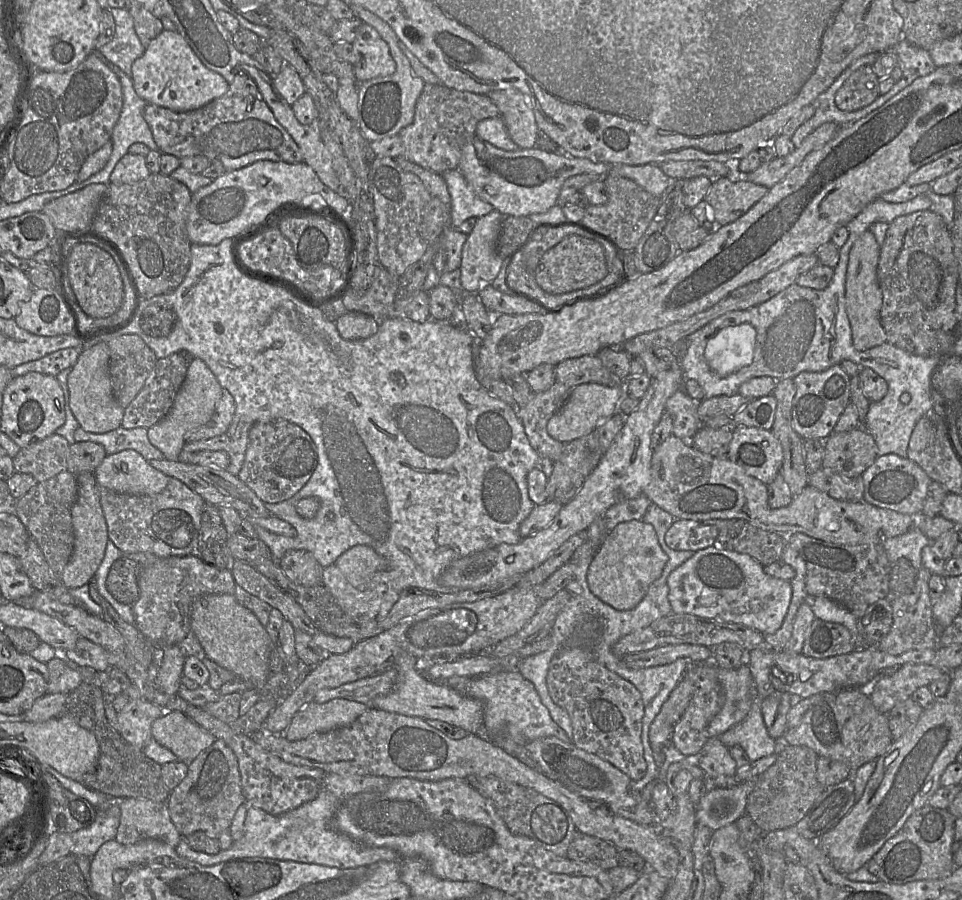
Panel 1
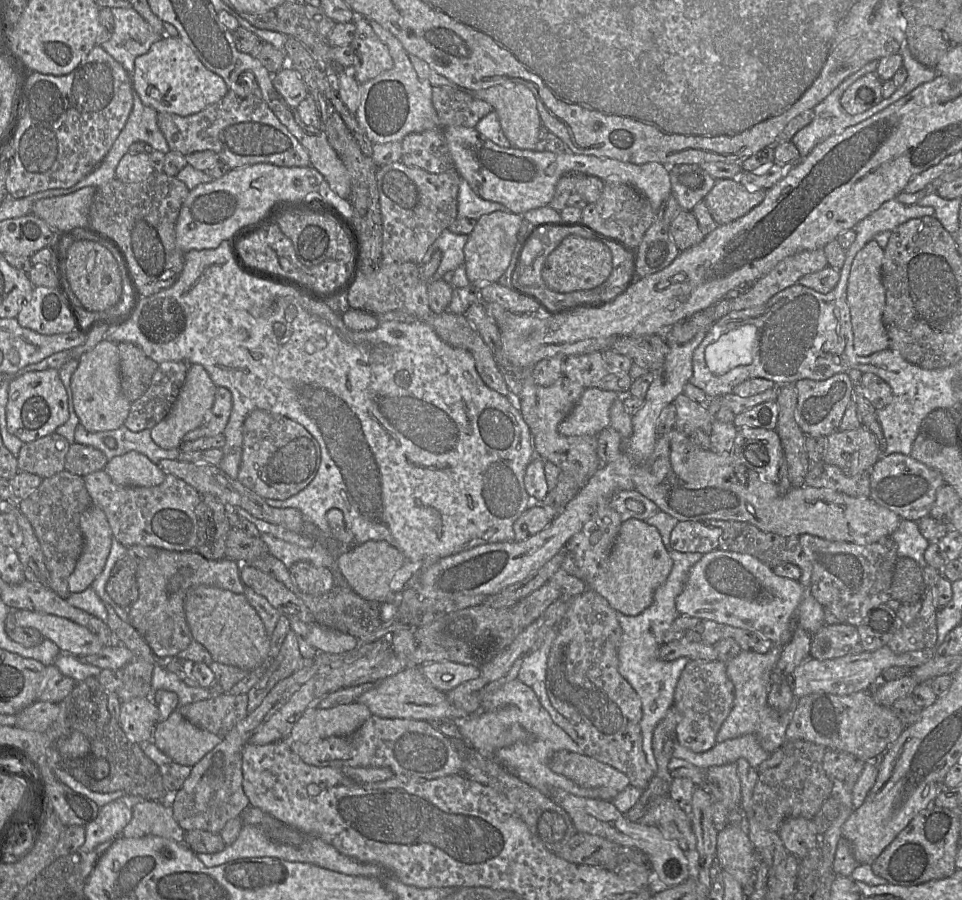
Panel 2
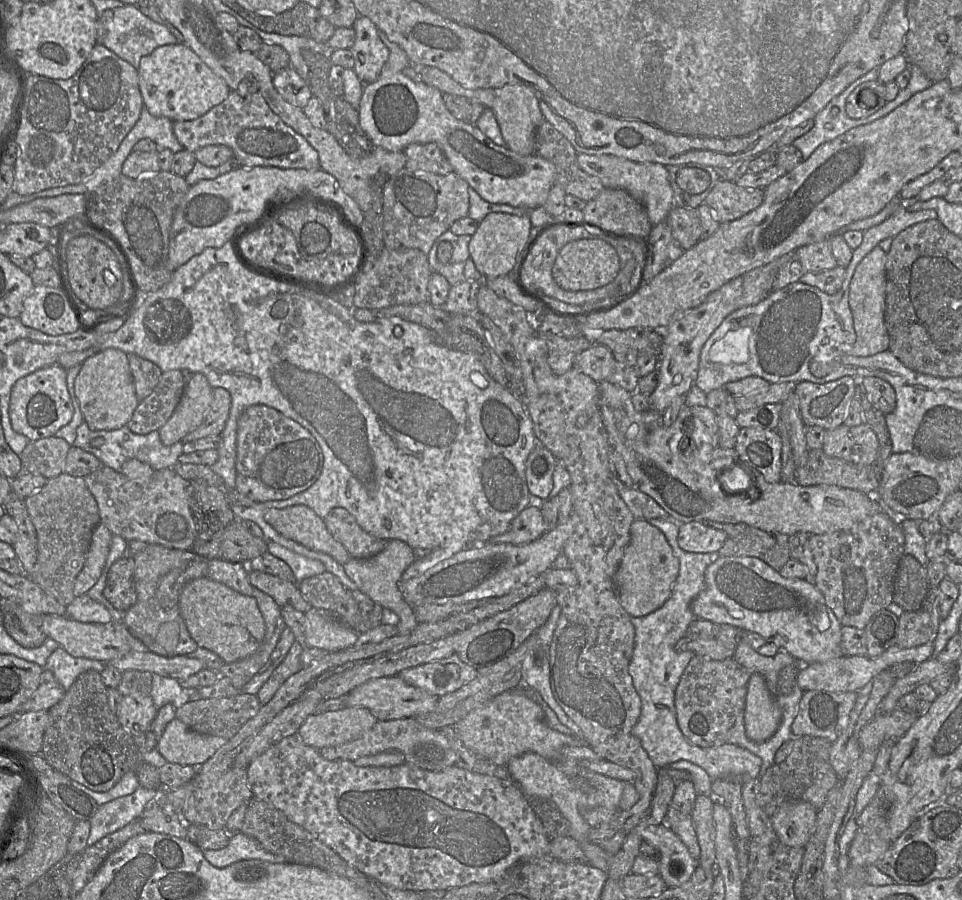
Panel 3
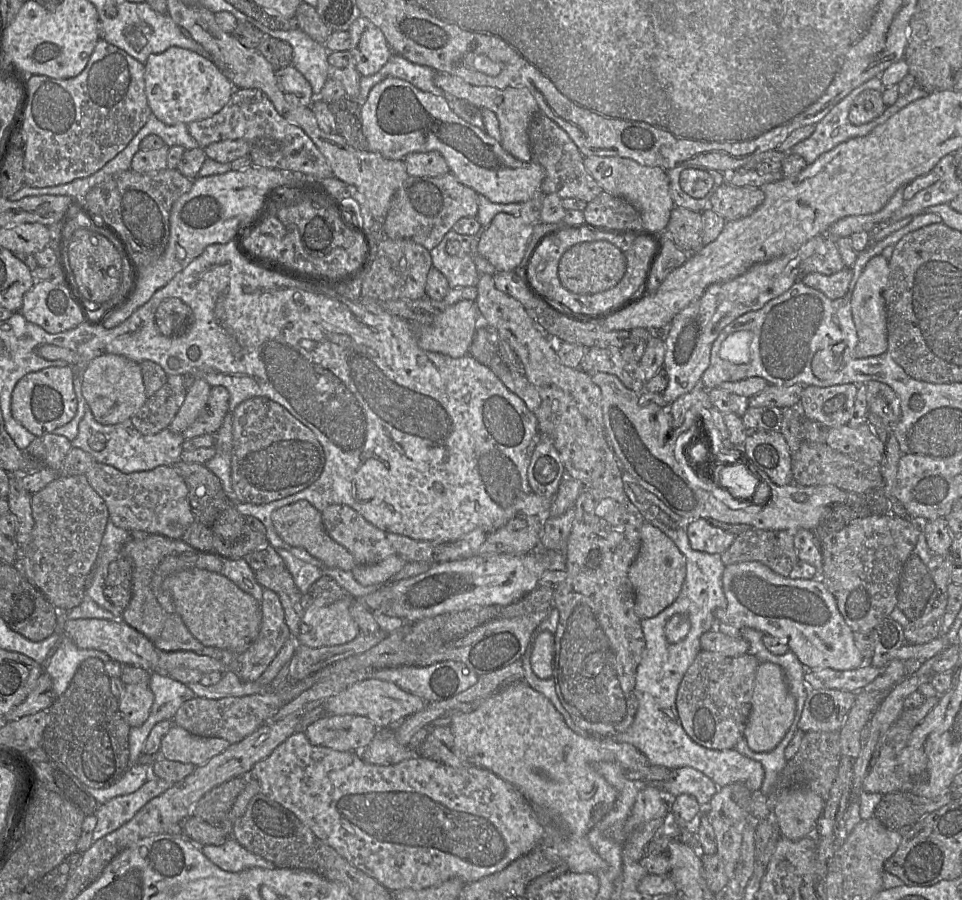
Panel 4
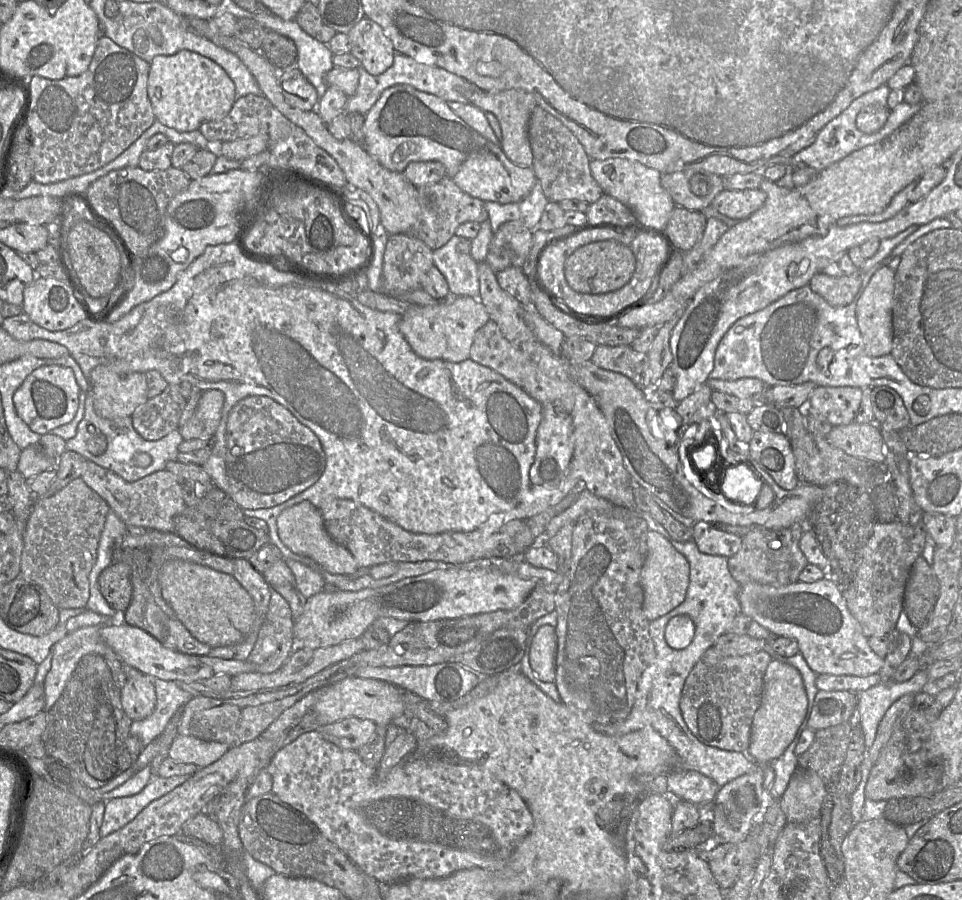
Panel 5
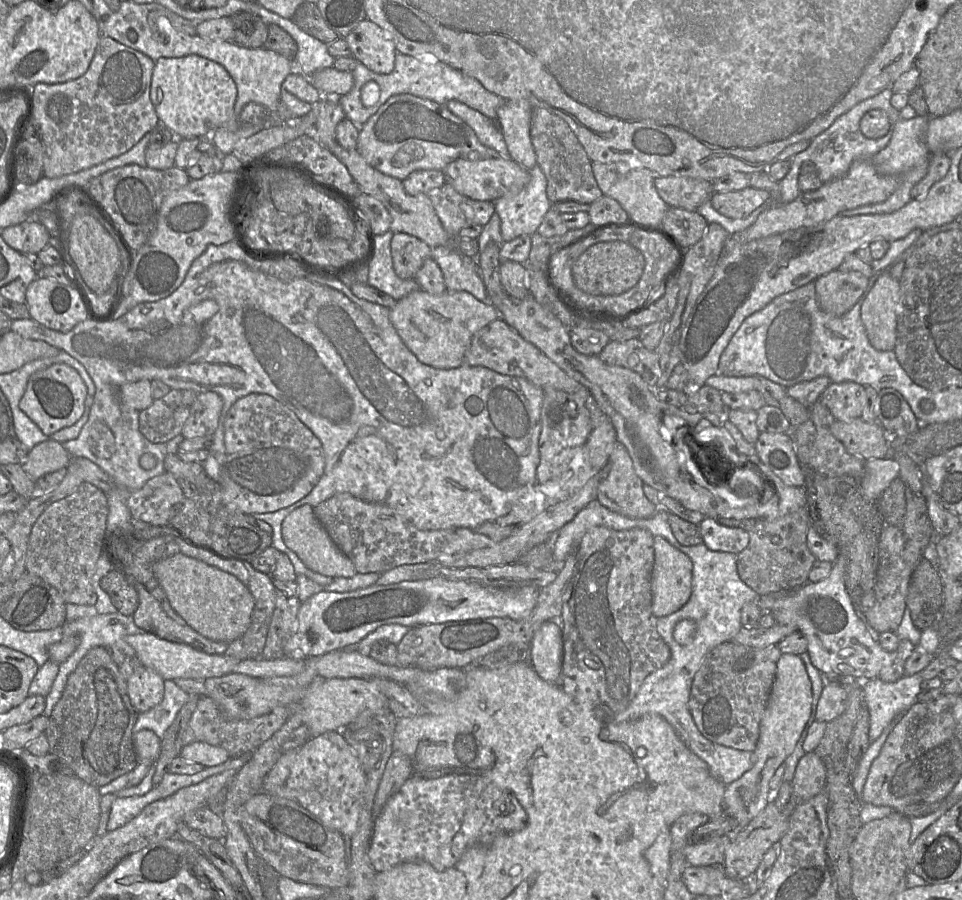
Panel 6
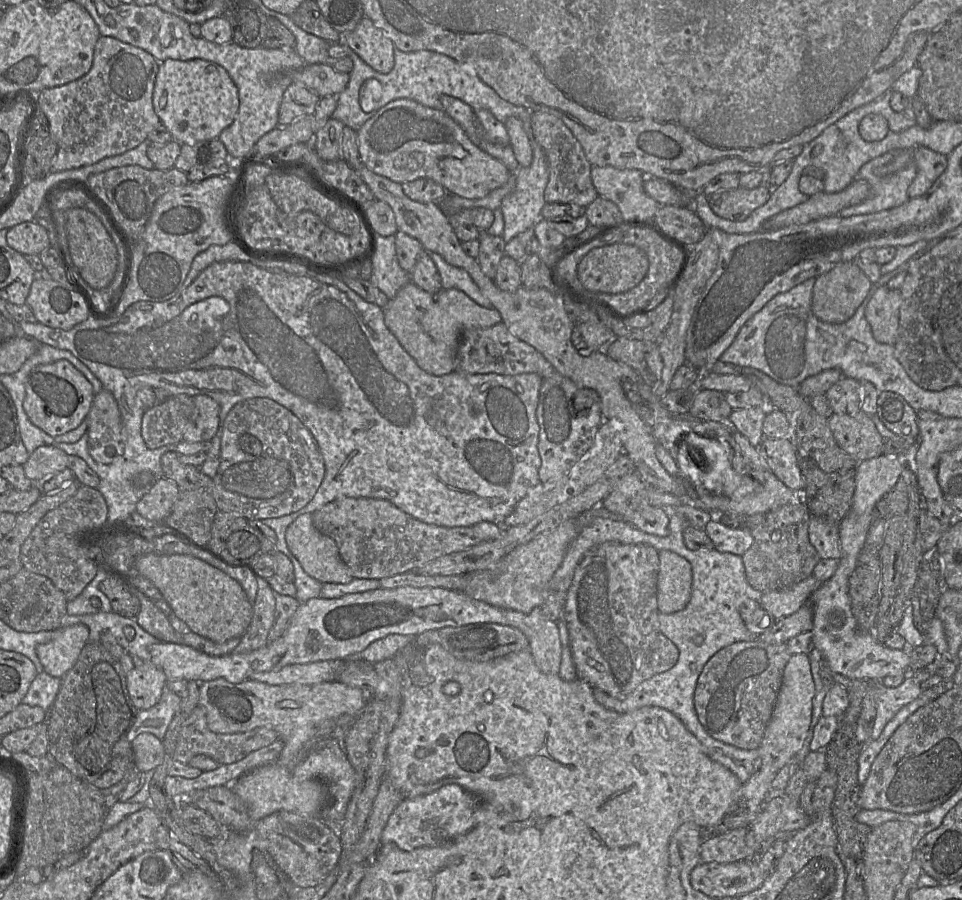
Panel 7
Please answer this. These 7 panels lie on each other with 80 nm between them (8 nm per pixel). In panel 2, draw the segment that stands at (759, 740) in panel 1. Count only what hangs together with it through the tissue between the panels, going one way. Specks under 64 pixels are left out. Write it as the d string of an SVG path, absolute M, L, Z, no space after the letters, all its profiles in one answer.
M754 734L717 742L711 749L700 753L680 745L675 738L672 752L672 757L687 760L703 771L712 766L736 763L739 758L746 759L752 768L757 769L769 756Z

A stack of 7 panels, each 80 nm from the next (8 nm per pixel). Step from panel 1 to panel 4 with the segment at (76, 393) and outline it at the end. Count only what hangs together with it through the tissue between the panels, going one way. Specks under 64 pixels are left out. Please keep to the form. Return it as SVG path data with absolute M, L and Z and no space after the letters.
M103 354L91 360L81 371L81 389L87 407L103 425L131 419L147 398L139 363L116 354Z

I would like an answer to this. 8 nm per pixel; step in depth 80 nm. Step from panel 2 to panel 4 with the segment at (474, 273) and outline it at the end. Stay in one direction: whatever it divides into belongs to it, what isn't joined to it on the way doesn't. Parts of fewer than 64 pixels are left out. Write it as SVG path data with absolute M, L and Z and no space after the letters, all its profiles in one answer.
M498 213L490 224L481 229L478 236L477 254L485 258L496 270L515 271L521 263L527 248L527 244L533 233L533 224L527 223L520 216L507 213Z

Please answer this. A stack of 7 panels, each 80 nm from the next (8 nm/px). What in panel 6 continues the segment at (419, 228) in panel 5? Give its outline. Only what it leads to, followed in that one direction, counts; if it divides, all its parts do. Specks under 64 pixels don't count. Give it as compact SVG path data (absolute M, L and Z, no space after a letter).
M447 182L427 195L443 228L451 237L458 238L459 231L466 225L484 226L495 213L492 202L470 199Z

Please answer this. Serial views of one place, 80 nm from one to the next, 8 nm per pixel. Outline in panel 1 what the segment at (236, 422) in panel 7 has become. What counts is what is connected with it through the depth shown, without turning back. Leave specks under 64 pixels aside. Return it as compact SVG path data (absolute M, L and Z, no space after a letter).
M284 419L260 421L249 431L244 463L237 476L263 503L280 503L307 484L317 464L317 447L300 426Z

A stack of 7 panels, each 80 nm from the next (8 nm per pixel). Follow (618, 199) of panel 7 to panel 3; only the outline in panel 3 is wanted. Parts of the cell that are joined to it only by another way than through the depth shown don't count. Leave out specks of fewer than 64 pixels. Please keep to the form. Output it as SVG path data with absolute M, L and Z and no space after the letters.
M577 154L579 167L589 175L598 177L604 188L626 190L640 201L646 209L651 224L667 219L669 211L674 207L673 190L668 180L668 170L660 163L634 162L615 155Z

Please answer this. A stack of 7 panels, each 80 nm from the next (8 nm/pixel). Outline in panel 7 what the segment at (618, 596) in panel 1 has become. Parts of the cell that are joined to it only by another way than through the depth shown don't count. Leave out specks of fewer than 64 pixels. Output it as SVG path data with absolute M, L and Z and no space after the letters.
M670 550L659 551L657 581L658 611L670 614L682 610L692 592L692 566L679 554Z

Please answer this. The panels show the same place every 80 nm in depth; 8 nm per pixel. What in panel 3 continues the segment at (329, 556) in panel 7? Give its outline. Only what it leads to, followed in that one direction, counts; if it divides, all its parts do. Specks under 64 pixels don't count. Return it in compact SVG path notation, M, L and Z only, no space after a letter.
M306 505L270 508L265 512L264 519L285 538L326 553L342 565L351 559L346 548L328 531L323 519Z

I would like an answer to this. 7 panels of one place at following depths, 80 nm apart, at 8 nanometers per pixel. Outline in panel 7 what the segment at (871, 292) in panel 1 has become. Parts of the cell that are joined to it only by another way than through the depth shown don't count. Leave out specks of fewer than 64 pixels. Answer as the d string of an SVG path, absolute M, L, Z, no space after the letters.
M880 286L865 308L874 339L881 344L894 345L899 325L900 289Z

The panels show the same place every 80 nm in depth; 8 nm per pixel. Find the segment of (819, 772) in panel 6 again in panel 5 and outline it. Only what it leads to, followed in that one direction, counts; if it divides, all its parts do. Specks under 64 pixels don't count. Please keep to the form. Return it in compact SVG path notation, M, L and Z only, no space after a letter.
M797 769L779 799L788 823L805 824L819 818L826 784L814 771Z

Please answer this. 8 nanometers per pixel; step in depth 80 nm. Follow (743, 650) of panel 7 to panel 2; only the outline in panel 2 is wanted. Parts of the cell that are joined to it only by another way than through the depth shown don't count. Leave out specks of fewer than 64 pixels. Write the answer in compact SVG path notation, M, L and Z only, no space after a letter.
M690 660L683 669L674 694L674 704L680 713L675 729L676 741L700 753L711 749L716 743L717 733L728 717L734 703L734 685L726 672L726 663Z

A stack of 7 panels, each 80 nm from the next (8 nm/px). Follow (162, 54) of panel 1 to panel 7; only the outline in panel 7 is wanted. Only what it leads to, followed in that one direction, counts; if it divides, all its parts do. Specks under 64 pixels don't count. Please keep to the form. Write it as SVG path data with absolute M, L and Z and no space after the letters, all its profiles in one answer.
M166 59L160 62L156 75L153 107L160 122L172 134L173 141L180 144L194 145L199 141L218 138L221 132L233 123L239 110L239 94L227 71L212 61L204 59Z

